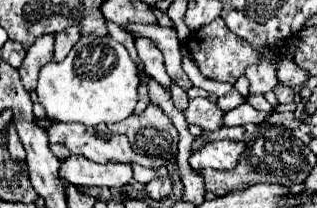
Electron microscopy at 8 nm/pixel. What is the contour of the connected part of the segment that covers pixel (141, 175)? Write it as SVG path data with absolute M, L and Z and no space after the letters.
M131 164L131 166L133 166L133 178L141 184L147 184L153 178L167 174L167 168L147 168L147 166L139 166L139 164Z

